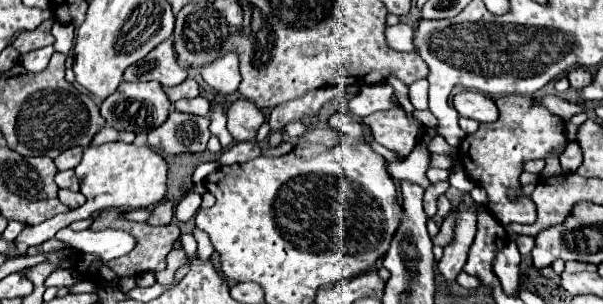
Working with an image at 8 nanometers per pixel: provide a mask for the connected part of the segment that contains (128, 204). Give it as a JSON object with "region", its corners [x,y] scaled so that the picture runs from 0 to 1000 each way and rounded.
{"region":[[[176,470],[166,484],[143,484],[136,536],[126,549],[126,576],[133,589],[133,628],[143,641],[143,668],[136,681],[119,688],[111,701],[101,701],[86,714],[83,727],[73,727],[56,747],[40,747],[40,760],[30,773],[27,799],[43,806],[66,806],[76,786],[90,780],[96,753],[116,740],[129,724],[143,720],[156,707],[159,694],[176,688],[242,688],[255,681],[275,648],[275,589],[279,589],[279,536],[252,497],[245,477],[212,477],[212,470]]]}

